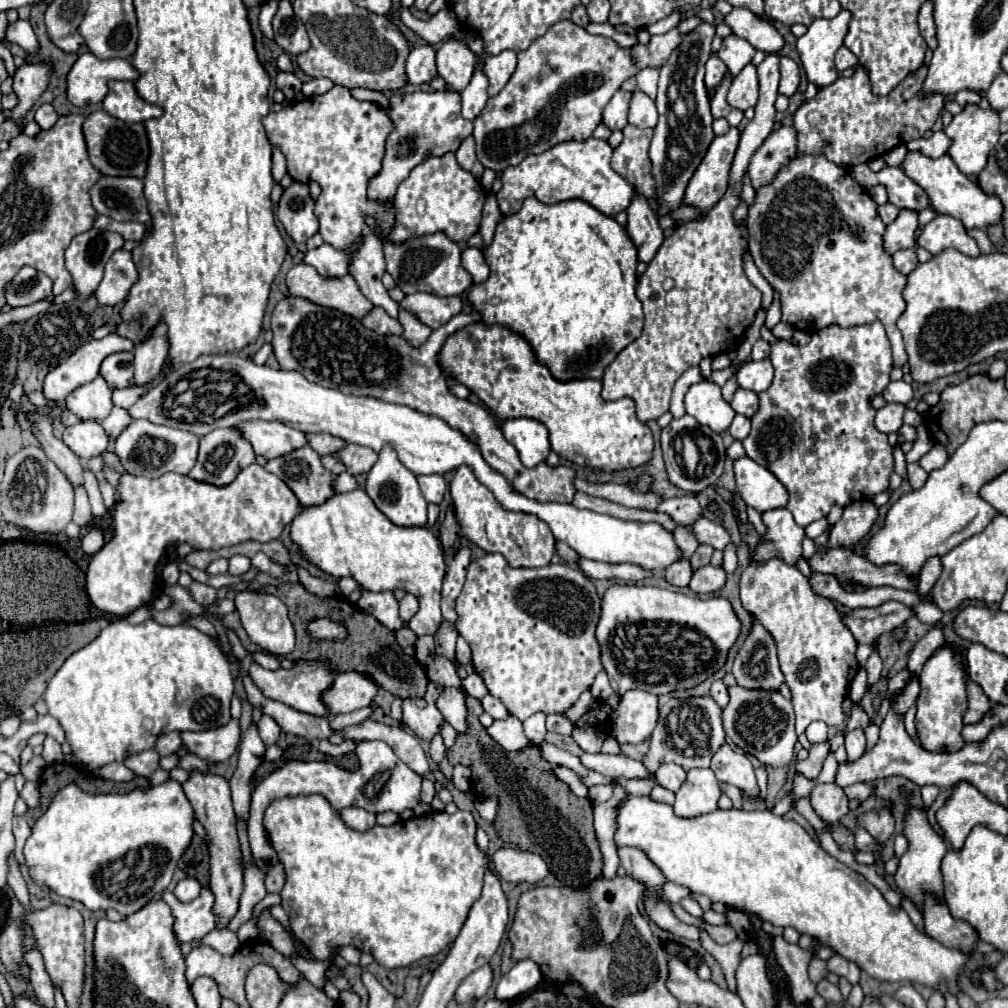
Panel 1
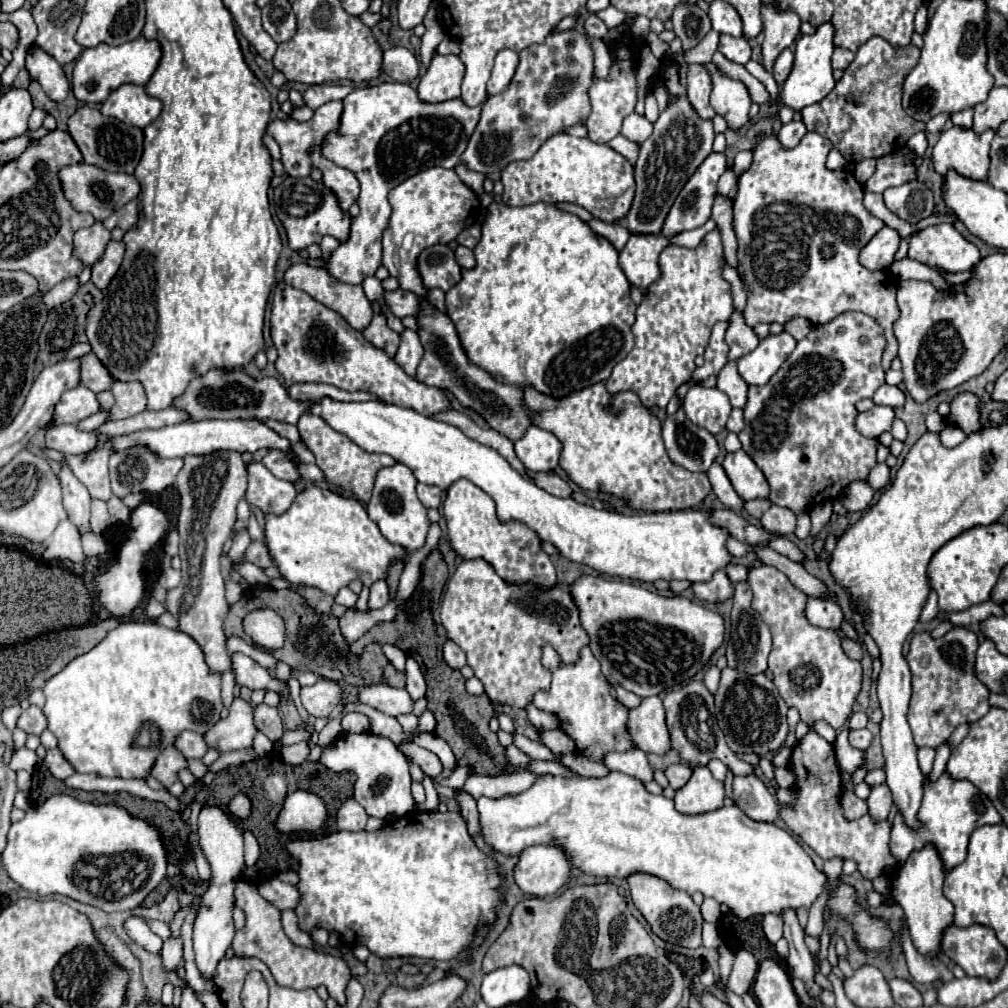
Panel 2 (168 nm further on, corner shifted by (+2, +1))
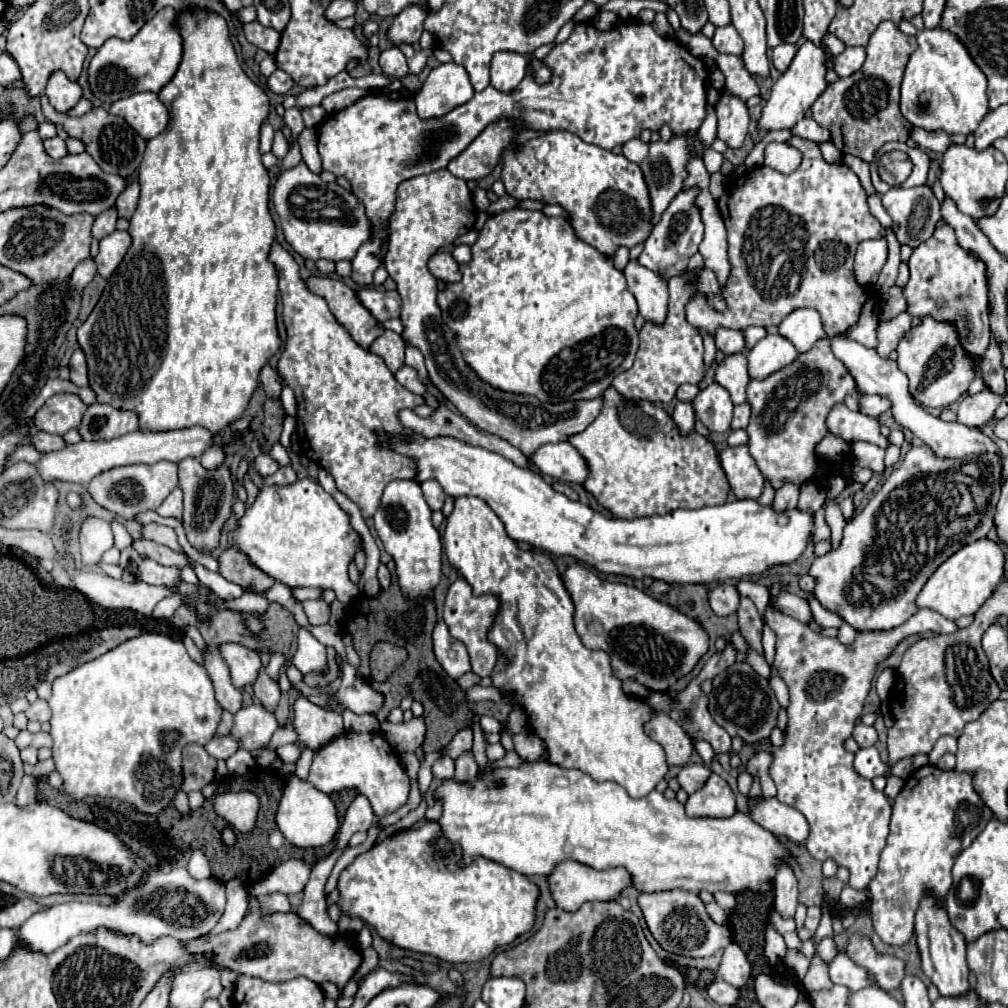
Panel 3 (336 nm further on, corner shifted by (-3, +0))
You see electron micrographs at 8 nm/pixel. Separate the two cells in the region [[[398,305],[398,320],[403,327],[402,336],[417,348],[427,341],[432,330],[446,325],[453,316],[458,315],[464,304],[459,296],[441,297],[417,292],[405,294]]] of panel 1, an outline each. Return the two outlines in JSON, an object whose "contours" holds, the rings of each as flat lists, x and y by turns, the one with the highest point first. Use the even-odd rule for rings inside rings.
{"contours":[[[417,292,405,294,398,305,409,313,413,313,418,321,423,322,423,325,435,330,446,325,453,316,458,315,464,304,459,296,441,297]],[[400,308,398,320,403,327,403,338,415,348,423,345,432,333,430,327,423,325,423,322,418,321,418,318,406,309]]]}

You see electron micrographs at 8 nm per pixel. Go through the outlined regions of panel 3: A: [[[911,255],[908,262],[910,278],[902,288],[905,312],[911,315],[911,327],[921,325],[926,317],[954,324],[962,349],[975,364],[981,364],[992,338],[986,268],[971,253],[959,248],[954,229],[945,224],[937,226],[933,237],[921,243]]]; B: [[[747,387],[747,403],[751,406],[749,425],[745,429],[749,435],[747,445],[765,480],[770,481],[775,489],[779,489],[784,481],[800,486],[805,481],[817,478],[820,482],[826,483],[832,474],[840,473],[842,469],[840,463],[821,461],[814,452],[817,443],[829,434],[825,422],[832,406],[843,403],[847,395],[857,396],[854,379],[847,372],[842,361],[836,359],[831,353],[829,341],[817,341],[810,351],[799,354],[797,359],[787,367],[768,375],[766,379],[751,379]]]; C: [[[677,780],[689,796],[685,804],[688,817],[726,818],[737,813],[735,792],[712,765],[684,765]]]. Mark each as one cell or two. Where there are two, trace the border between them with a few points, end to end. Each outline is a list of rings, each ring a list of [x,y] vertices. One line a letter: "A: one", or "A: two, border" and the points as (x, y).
A: one
B: one
C: two, border (714, 769), (705, 783), (688, 795)

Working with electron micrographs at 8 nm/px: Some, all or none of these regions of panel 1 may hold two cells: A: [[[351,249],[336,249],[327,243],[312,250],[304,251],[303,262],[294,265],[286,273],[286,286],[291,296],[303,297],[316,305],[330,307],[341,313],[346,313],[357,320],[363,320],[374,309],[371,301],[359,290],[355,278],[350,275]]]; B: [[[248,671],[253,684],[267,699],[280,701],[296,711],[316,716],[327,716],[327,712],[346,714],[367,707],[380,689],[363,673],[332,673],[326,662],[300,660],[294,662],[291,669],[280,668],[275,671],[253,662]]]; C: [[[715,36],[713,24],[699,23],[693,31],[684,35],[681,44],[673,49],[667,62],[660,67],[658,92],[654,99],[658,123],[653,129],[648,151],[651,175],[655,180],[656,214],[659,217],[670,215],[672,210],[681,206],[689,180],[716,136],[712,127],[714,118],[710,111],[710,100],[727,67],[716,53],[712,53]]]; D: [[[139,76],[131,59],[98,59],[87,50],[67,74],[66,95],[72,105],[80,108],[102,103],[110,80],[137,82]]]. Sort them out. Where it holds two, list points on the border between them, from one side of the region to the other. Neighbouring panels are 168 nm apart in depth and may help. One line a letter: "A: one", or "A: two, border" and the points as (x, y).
A: two, border (303, 262), (310, 264), (322, 276), (343, 276), (347, 273), (349, 274)
B: two, border (334, 674), (330, 686), (320, 697), (320, 701), (328, 711)
C: two, border (712, 53), (704, 65), (703, 77), (709, 100)
D: one

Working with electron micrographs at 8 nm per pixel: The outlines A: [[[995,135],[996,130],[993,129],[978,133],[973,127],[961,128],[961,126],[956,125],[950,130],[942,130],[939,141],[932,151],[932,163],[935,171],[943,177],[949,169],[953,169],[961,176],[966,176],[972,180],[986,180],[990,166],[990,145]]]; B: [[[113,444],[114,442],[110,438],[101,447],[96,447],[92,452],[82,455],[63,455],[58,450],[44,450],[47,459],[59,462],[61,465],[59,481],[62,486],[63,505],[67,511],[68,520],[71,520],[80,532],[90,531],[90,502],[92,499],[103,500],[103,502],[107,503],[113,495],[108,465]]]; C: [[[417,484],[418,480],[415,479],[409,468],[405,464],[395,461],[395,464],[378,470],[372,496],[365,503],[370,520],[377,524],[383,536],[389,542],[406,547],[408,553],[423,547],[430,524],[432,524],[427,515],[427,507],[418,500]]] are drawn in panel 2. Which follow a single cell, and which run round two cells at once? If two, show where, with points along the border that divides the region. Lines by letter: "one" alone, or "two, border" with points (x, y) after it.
A: one
B: two, border (59, 462), (63, 460), (69, 466), (70, 470), (85, 486), (92, 498)
C: one

